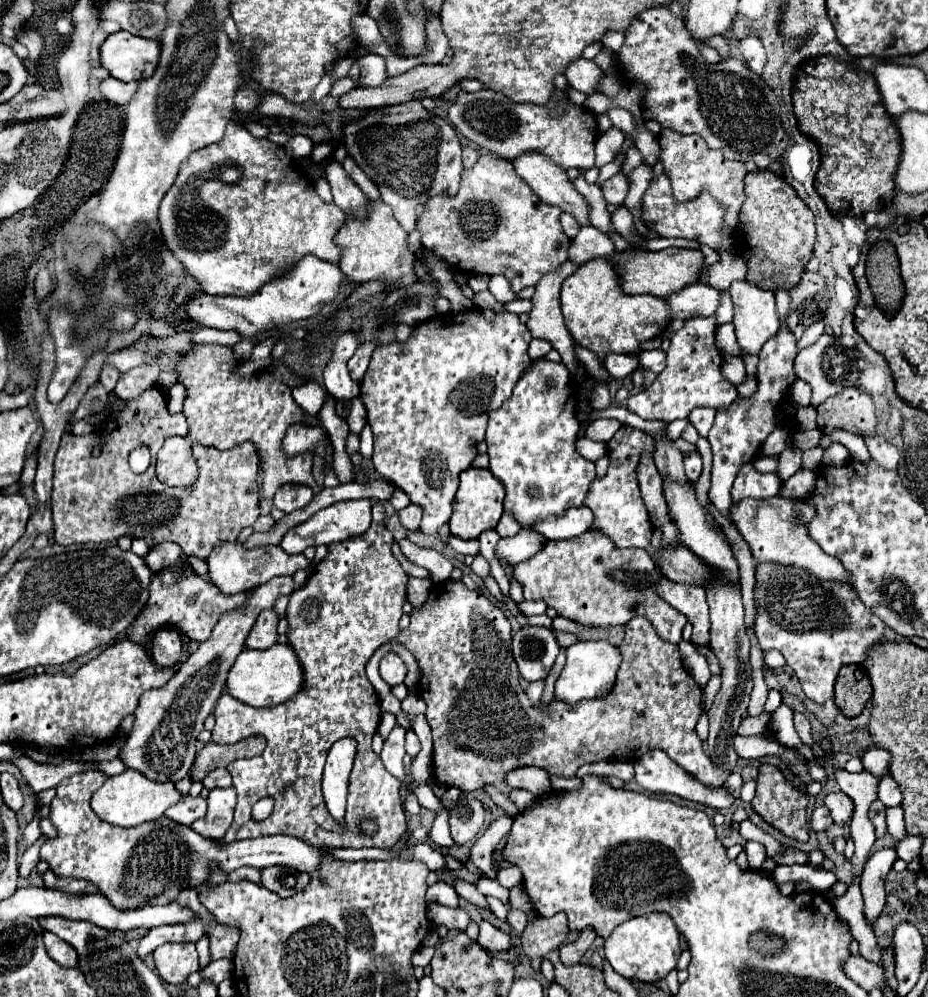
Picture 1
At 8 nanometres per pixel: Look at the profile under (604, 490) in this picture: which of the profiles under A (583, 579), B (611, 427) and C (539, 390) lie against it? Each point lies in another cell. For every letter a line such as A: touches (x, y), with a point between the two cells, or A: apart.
A: touches (614, 543)
B: touches (614, 435)
C: touches (587, 490)

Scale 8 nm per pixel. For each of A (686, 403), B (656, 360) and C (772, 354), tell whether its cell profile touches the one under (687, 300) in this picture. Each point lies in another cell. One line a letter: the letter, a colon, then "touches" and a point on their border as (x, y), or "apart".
A: touches (699, 315)
B: apart
C: apart

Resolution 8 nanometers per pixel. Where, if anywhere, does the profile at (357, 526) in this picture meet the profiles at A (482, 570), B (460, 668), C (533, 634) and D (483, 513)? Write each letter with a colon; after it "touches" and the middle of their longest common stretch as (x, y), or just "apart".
A: apart
B: apart
C: apart
D: apart

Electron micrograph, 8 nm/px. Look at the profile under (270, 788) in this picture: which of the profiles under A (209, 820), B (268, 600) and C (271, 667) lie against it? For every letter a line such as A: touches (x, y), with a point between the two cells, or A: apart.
A: touches (233, 812)
B: touches (216, 703)
C: touches (279, 702)

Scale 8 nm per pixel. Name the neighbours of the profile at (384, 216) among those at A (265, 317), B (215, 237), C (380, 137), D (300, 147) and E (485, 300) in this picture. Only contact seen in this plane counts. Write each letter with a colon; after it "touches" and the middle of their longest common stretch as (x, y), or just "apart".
A: touches (341, 271)
B: touches (335, 241)
C: touches (394, 215)
D: apart
E: apart

